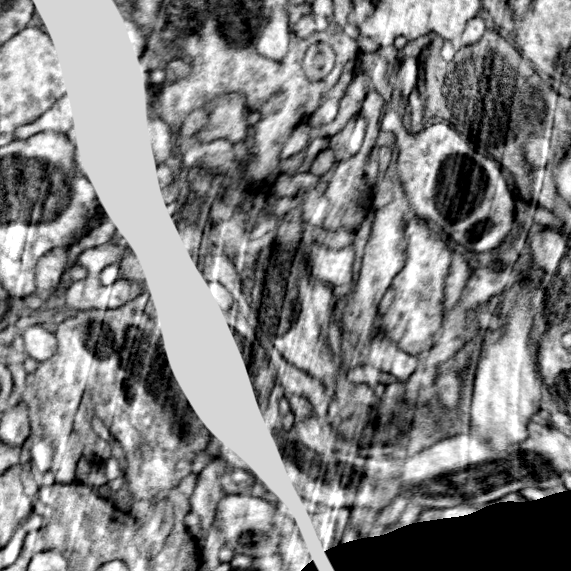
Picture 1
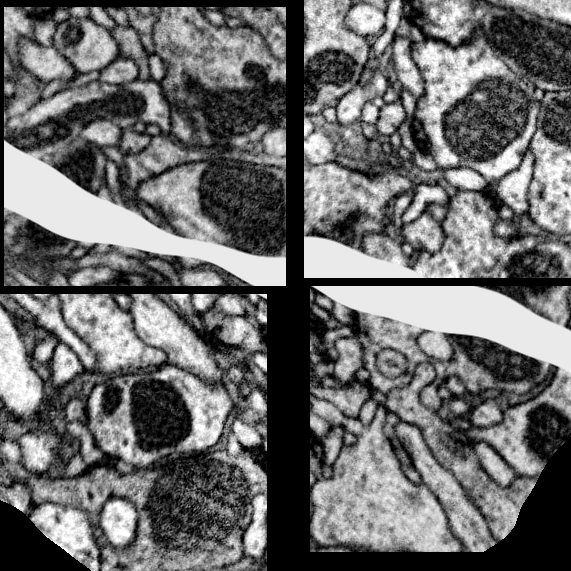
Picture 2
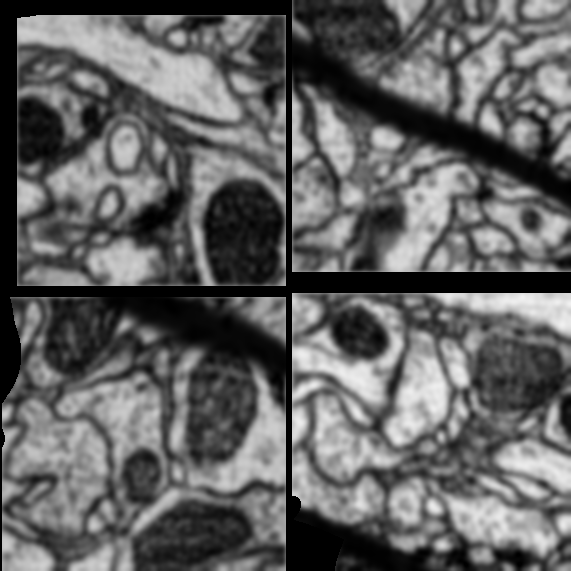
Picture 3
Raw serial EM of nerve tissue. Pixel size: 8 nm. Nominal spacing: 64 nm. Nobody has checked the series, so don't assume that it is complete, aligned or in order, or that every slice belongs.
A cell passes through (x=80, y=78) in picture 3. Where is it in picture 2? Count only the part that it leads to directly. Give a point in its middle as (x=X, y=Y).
(x=75, y=408)

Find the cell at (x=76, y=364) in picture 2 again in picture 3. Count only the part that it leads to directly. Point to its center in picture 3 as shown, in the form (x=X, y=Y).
(x=160, y=147)

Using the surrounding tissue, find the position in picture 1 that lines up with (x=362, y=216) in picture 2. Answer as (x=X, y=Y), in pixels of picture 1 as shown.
(x=247, y=182)

